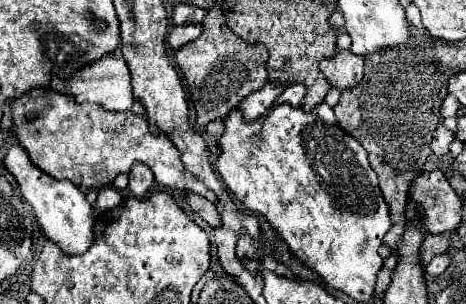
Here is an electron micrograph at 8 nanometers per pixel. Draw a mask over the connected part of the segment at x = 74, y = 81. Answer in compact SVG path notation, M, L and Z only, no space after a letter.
M106 55L98 63L92 63L90 67L84 67L82 71L74 73L74 77L70 81L54 77L50 87L56 89L56 91L74 95L74 99L78 103L96 103L96 105L112 109L112 111L128 111L134 105L131 73L124 57L116 57L116 55Z

